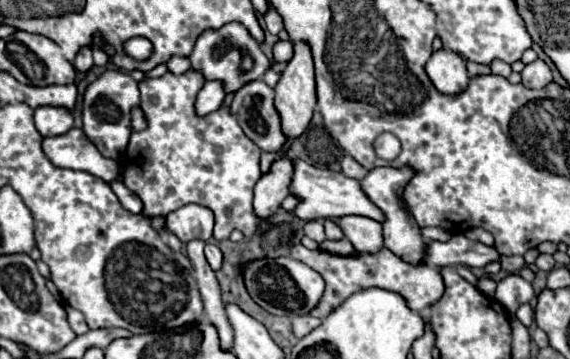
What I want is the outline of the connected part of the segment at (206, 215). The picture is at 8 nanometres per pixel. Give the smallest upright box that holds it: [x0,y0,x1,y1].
[167,205,213,243]

